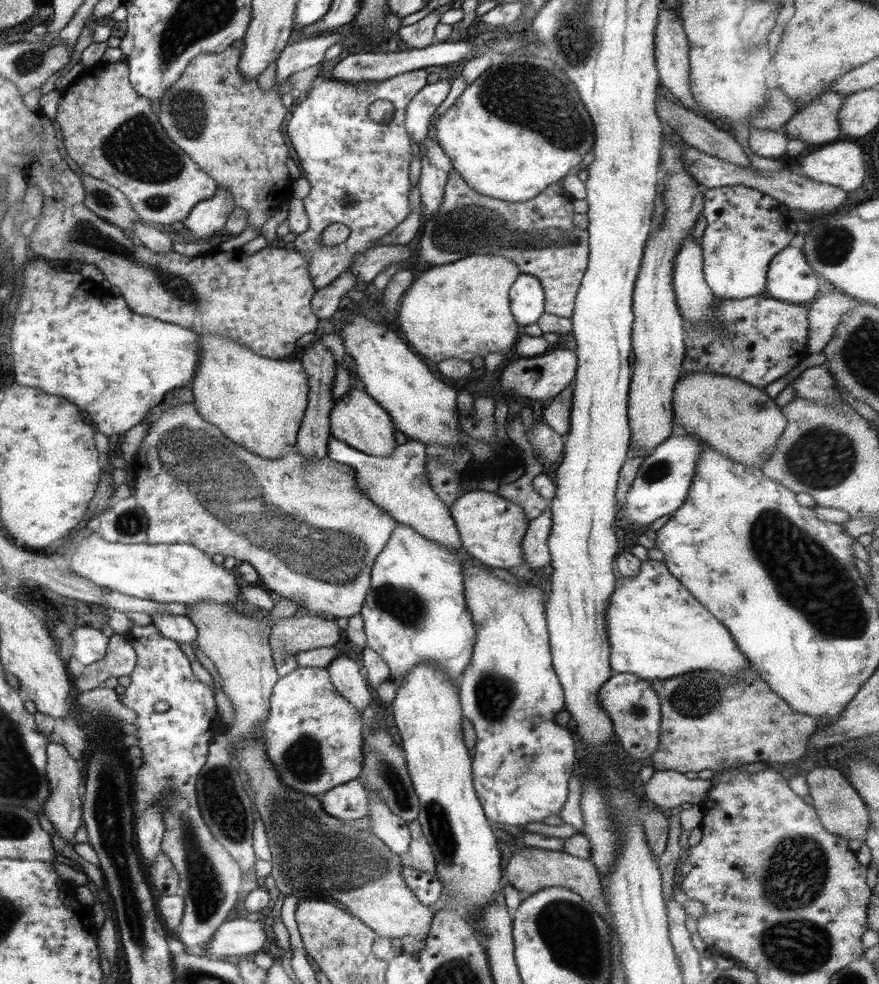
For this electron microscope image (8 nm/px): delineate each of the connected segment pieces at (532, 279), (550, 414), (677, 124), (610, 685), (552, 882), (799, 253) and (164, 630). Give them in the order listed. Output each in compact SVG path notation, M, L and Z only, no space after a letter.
M520 273L510 287L509 297L512 314L521 326L537 323L545 313L545 292L534 275Z
M572 381L564 390L561 390L549 403L542 414L543 421L554 432L564 436L570 428L570 411L573 405L573 390L575 381Z
M664 91L660 92L660 98L656 102L656 113L658 113L658 117L663 122L665 128L669 126L674 133L680 135L682 142L688 146L692 146L692 148L696 148L698 152L704 152L708 156L721 158L738 166L752 167L750 159L744 153L742 146L726 131L720 129L718 123L703 114L689 111Z
M613 673L600 688L600 706L613 722L613 729L622 748L630 756L642 760L648 758L658 746L661 722L661 704L658 695L652 690L650 681L635 674Z
M523 847L514 851L508 859L506 874L509 883L520 892L523 900L536 894L539 890L551 886L561 886L579 894L586 902L598 897L603 892L603 883L592 861L578 858L564 851L544 850Z
M789 244L770 260L765 296L800 305L816 298L820 276L805 259L803 250Z
M152 613L152 625L162 636L178 643L190 644L196 641L198 629L187 616L171 615L170 613Z

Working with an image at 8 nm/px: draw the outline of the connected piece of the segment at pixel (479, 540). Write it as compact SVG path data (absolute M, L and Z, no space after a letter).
M483 490L466 491L461 494L449 508L451 510L452 518L455 520L458 532L461 536L464 550L471 555L474 560L492 567L494 569L506 569L511 567L519 567L524 563L522 559L521 542L526 534L528 528L528 520L522 507L513 503L512 500L505 499L504 497Z

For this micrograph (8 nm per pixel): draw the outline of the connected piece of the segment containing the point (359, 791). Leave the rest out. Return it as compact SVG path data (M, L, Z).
M358 778L335 786L319 797L324 812L338 820L357 823L370 811L370 794Z

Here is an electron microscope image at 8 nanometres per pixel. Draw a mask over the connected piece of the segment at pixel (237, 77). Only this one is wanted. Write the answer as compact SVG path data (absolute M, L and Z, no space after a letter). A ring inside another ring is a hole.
M234 47L220 54L200 54L166 91L155 112L176 146L210 175L212 187L232 193L235 208L246 210L248 227L257 228L260 234L262 225L283 202L294 198L286 167L290 150L280 130L288 109L283 106L279 91L285 84L290 84L291 90L311 90L323 68L319 64L302 70L264 93L258 80L248 81L240 75L240 57L241 51Z

